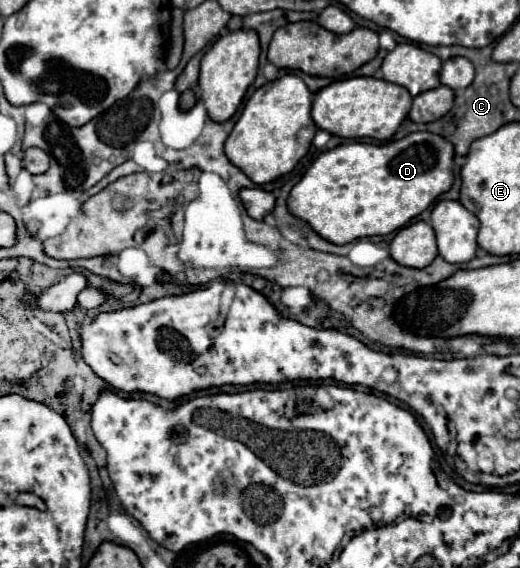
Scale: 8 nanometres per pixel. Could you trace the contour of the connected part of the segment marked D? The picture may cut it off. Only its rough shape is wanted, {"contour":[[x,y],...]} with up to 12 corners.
{"contour":[[429,131],[323,151],[287,209],[345,245],[389,235],[453,185]]}

